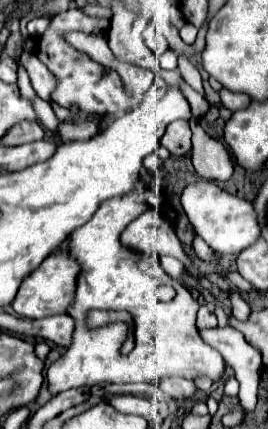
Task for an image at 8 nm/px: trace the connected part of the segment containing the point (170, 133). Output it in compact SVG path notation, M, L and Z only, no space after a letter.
M176 120L166 127L160 143L172 155L187 155L192 149L192 132L189 121Z

